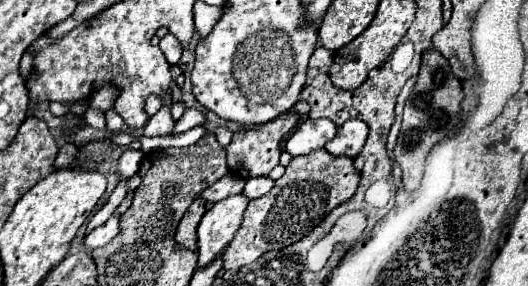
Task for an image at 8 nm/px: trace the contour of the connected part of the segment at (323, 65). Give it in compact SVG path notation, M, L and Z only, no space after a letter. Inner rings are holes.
M319 46L315 52L313 52L313 56L311 56L311 66L313 68L321 68L321 70L327 70L329 66L331 66L331 62L333 62L333 54L329 52L329 50L325 50L323 46Z

